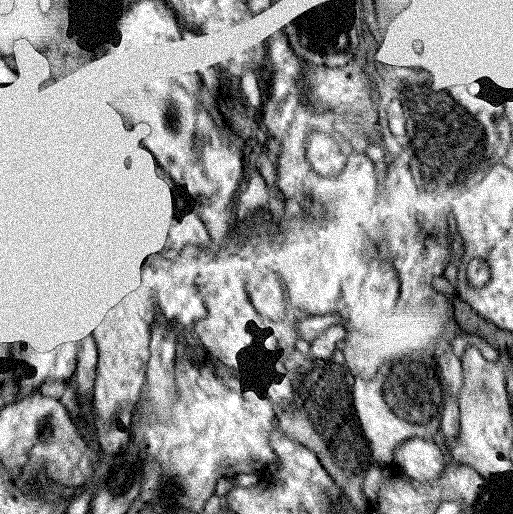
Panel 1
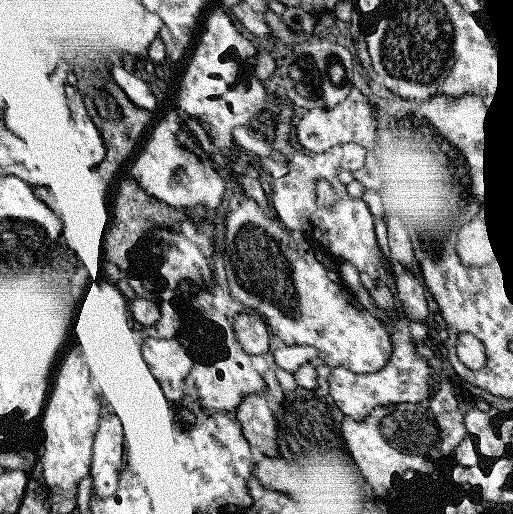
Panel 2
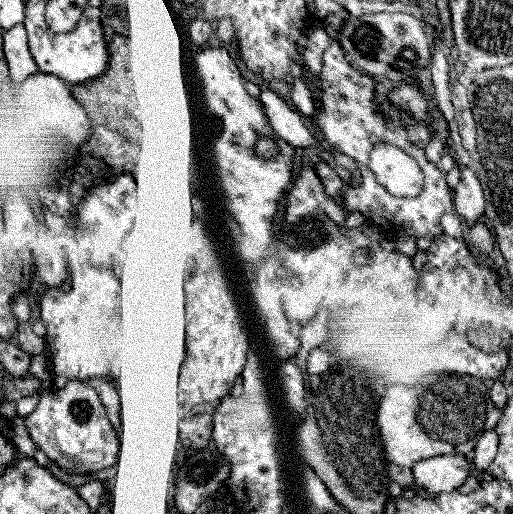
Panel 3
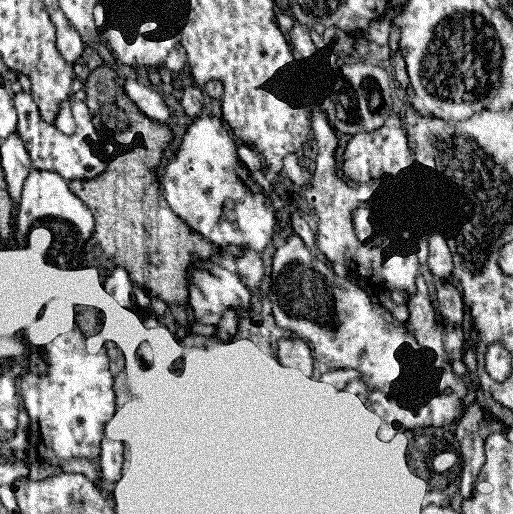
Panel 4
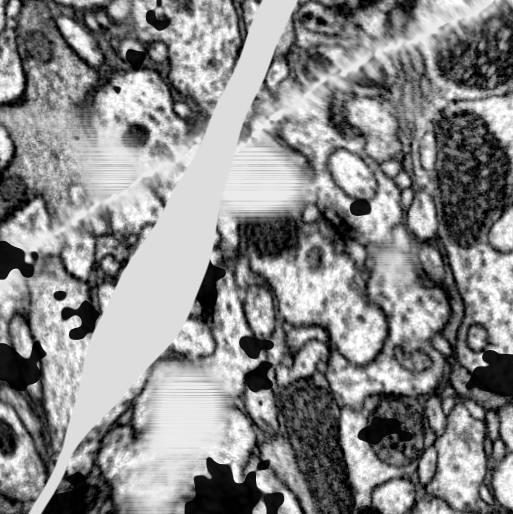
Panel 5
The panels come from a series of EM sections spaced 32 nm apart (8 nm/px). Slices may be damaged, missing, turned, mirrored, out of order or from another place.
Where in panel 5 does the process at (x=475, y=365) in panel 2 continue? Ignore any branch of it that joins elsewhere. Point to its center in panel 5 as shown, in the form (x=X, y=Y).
(x=477, y=338)

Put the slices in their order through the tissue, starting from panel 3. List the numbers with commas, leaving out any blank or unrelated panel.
3, 5, 1, 4, 2

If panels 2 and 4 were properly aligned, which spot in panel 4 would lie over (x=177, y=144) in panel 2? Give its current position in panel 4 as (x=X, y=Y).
(x=228, y=177)

